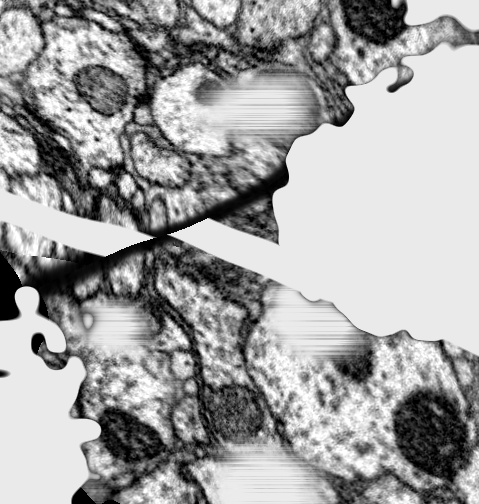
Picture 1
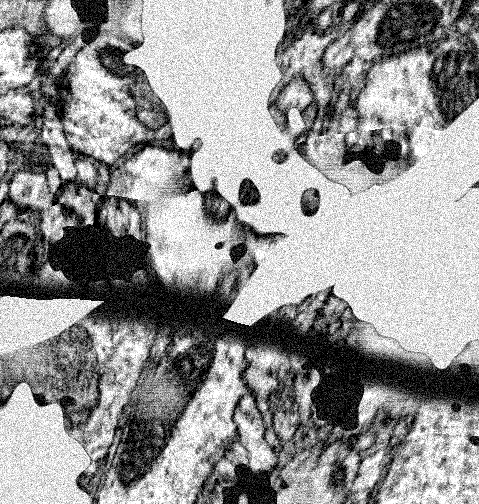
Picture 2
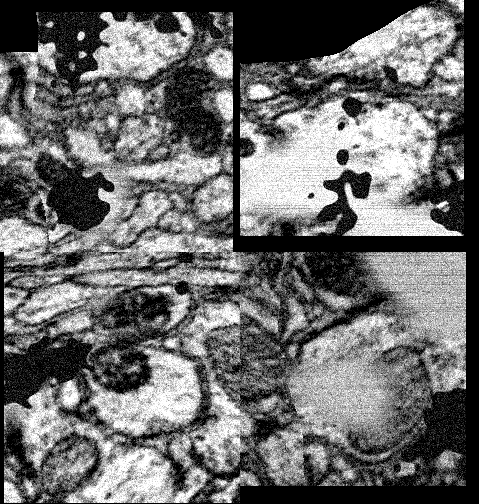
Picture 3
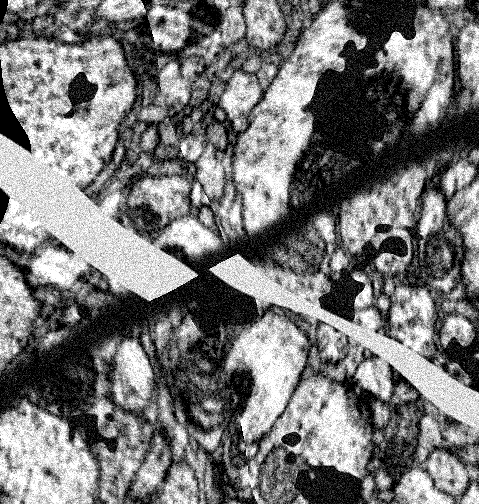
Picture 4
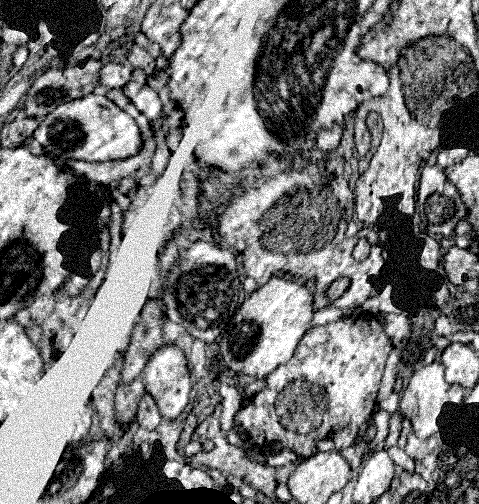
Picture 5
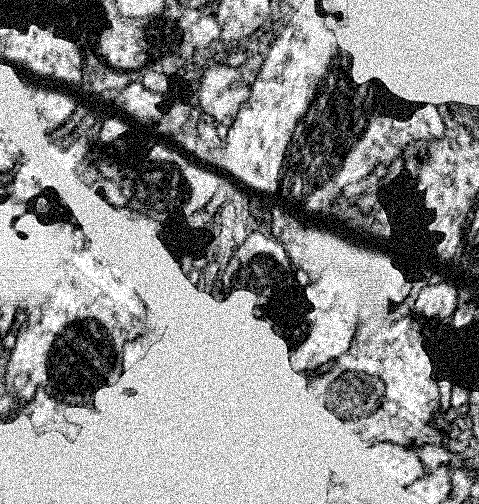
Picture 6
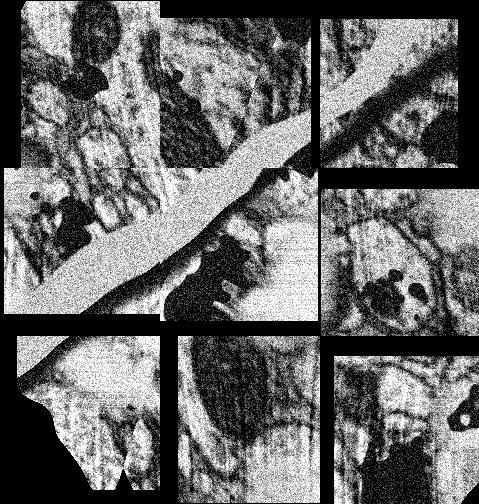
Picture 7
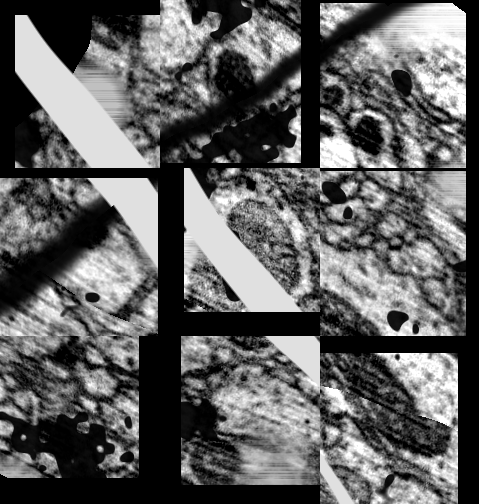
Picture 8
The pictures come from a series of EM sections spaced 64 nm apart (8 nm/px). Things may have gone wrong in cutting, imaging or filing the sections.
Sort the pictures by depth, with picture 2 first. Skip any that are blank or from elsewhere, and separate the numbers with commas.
2, 3, 8, 5, 4, 6, 7, 1

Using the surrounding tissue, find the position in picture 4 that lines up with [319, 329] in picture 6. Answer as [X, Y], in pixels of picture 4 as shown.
[254, 395]

